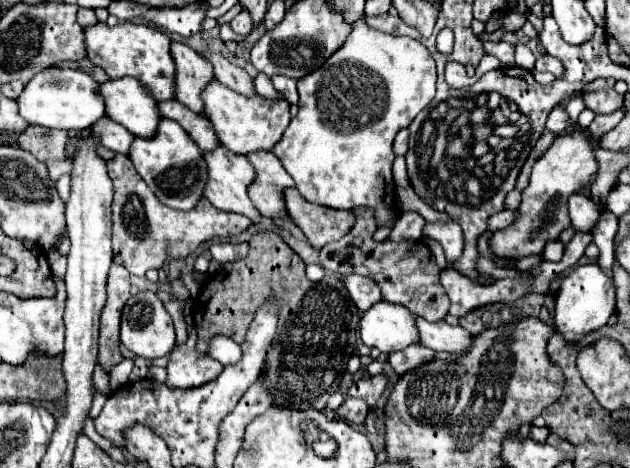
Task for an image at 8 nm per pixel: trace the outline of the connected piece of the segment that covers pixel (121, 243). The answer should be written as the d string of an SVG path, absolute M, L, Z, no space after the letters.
M116 154L106 162L108 174L114 182L114 202L112 202L112 246L114 262L122 264L130 274L144 276L148 268L160 268L166 262L166 252L170 258L186 258L194 248L210 238L232 236L248 228L252 222L244 214L222 212L210 206L206 198L194 206L194 210L182 212L164 206L154 198L154 192L146 186L142 176L134 170L126 154Z

